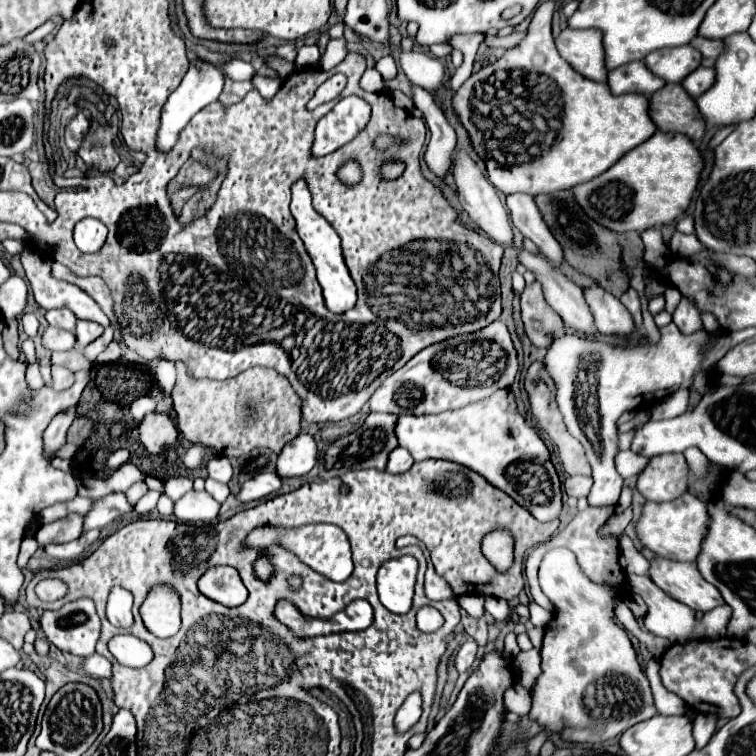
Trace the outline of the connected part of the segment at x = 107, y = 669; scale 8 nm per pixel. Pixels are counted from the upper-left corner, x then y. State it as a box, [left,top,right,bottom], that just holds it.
[80,653,112,677]

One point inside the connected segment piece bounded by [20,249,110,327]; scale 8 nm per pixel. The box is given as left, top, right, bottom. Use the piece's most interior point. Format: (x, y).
(50, 293)

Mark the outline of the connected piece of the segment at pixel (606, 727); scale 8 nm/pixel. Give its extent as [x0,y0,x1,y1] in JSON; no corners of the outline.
[530,549,656,741]

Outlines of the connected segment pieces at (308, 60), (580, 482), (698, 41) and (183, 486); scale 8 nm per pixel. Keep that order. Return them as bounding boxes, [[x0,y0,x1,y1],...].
[[295,44,321,69],[562,475,592,497],[690,37,724,67],[164,477,193,502]]

